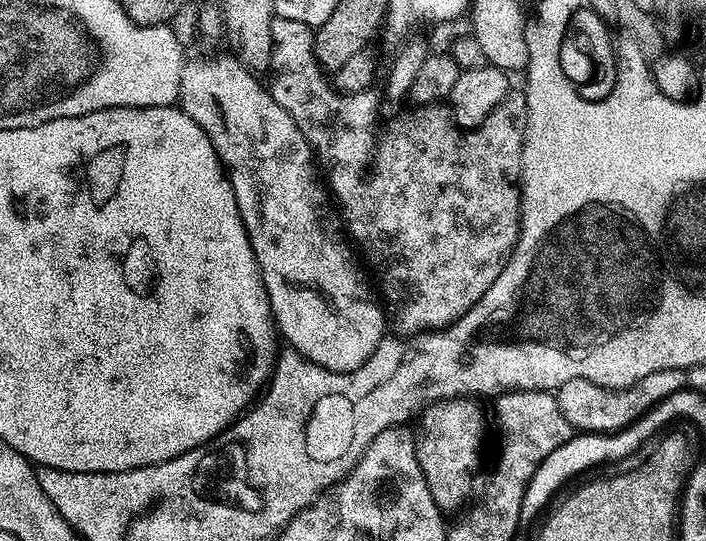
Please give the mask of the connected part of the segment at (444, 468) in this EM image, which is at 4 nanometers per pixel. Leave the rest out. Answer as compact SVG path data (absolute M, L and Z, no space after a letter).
M457 398L433 404L422 413L424 433L419 433L416 446L418 466L422 466L426 486L430 486L430 494L441 510L456 507L472 492L472 479L475 478L476 467L480 464L480 443L484 440L484 416L476 404L479 403L472 398Z

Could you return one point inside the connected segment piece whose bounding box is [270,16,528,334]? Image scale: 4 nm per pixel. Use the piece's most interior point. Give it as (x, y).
(436, 208)

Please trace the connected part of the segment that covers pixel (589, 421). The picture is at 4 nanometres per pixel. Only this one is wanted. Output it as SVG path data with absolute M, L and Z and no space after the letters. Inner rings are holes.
M683 368L658 370L642 378L642 382L634 382L634 386L629 388L603 388L586 378L574 378L563 384L555 393L555 397L562 414L566 414L573 429L584 434L590 432L607 434L618 432L633 420L646 415L654 406L670 398L670 394L685 391L689 387L688 376L689 373Z

